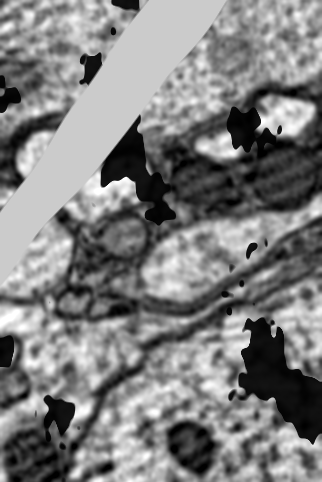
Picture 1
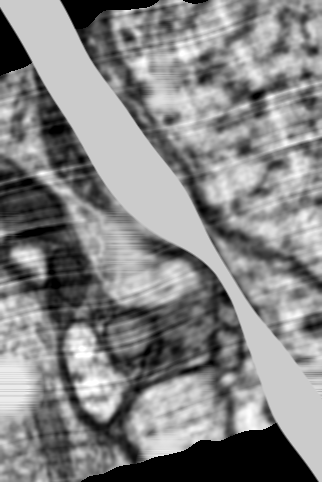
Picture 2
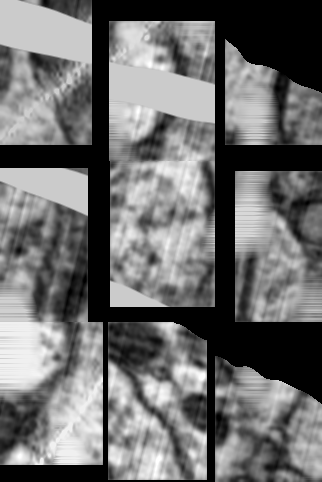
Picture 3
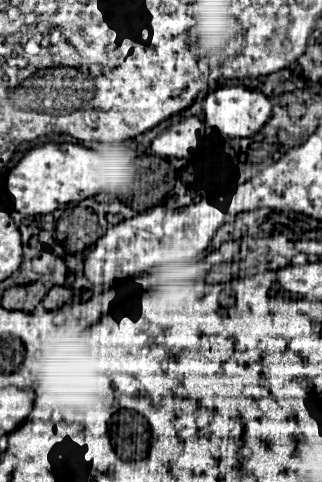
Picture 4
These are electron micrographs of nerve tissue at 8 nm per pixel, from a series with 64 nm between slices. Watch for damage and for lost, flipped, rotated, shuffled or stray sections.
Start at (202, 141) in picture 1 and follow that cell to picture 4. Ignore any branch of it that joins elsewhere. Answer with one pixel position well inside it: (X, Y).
(184, 140)

